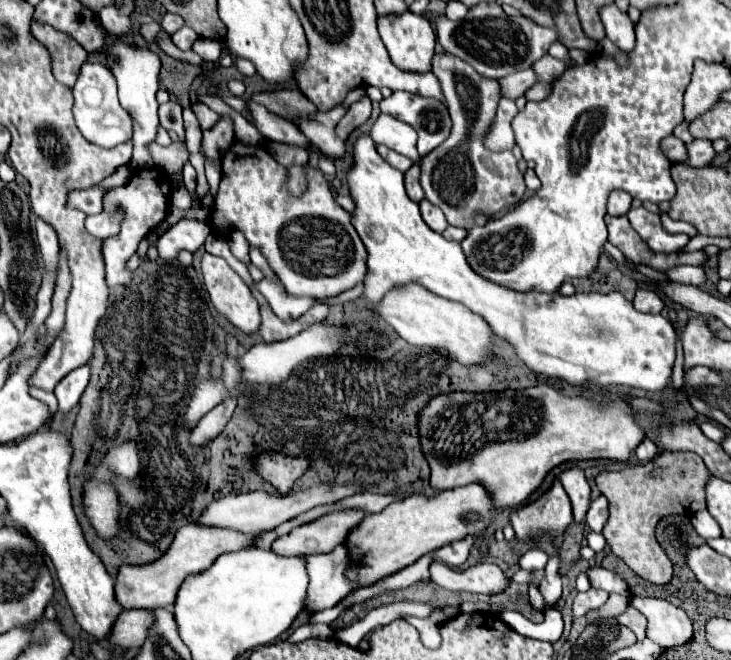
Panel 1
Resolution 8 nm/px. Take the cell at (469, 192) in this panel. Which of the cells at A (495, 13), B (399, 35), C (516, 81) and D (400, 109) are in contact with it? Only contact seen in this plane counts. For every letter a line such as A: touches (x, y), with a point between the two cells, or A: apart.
A: touches (468, 63)
B: touches (431, 60)
C: touches (499, 87)
D: touches (448, 134)

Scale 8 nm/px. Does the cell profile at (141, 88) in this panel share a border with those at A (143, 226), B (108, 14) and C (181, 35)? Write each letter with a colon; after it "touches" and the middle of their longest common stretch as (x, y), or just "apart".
A: touches (143, 169)
B: touches (118, 37)
C: apart

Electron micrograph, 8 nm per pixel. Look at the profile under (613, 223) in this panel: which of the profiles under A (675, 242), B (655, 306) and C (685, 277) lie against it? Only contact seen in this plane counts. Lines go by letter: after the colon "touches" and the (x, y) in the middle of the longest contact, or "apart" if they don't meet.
A: touches (644, 240)
B: apart
C: touches (683, 264)

